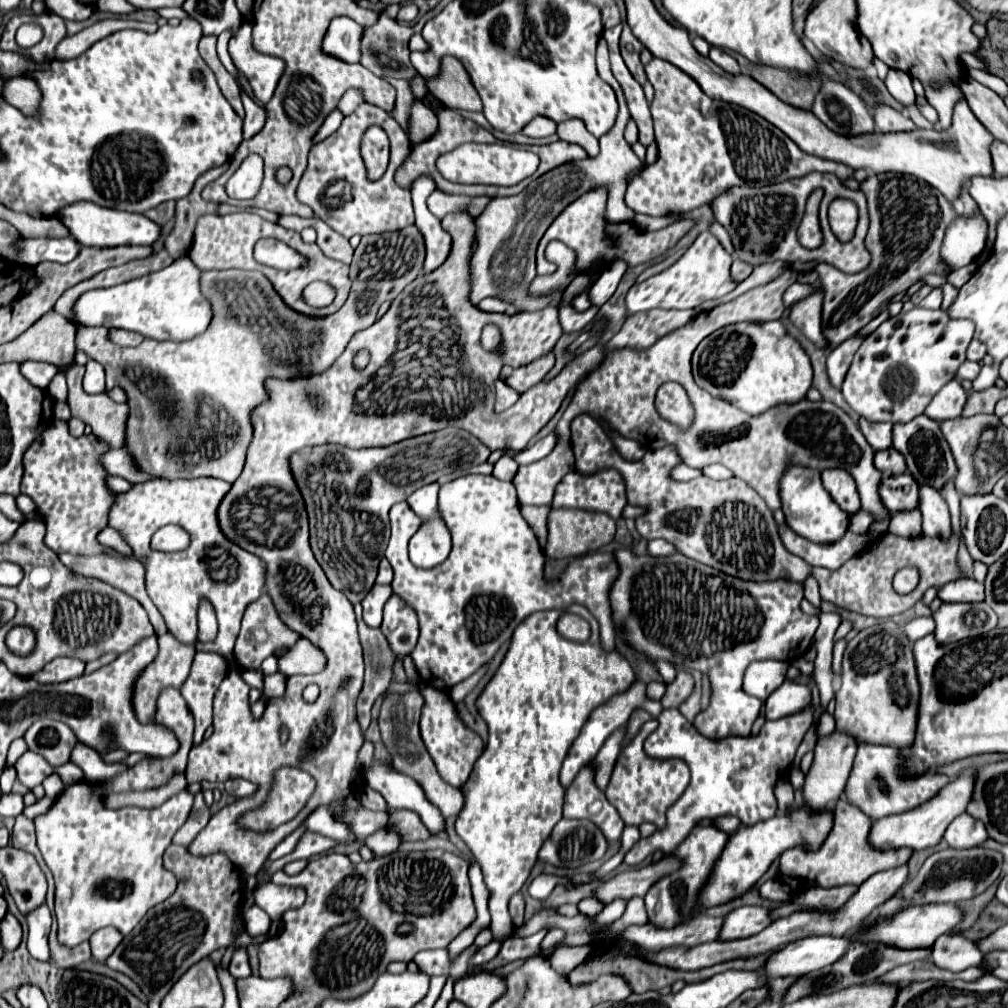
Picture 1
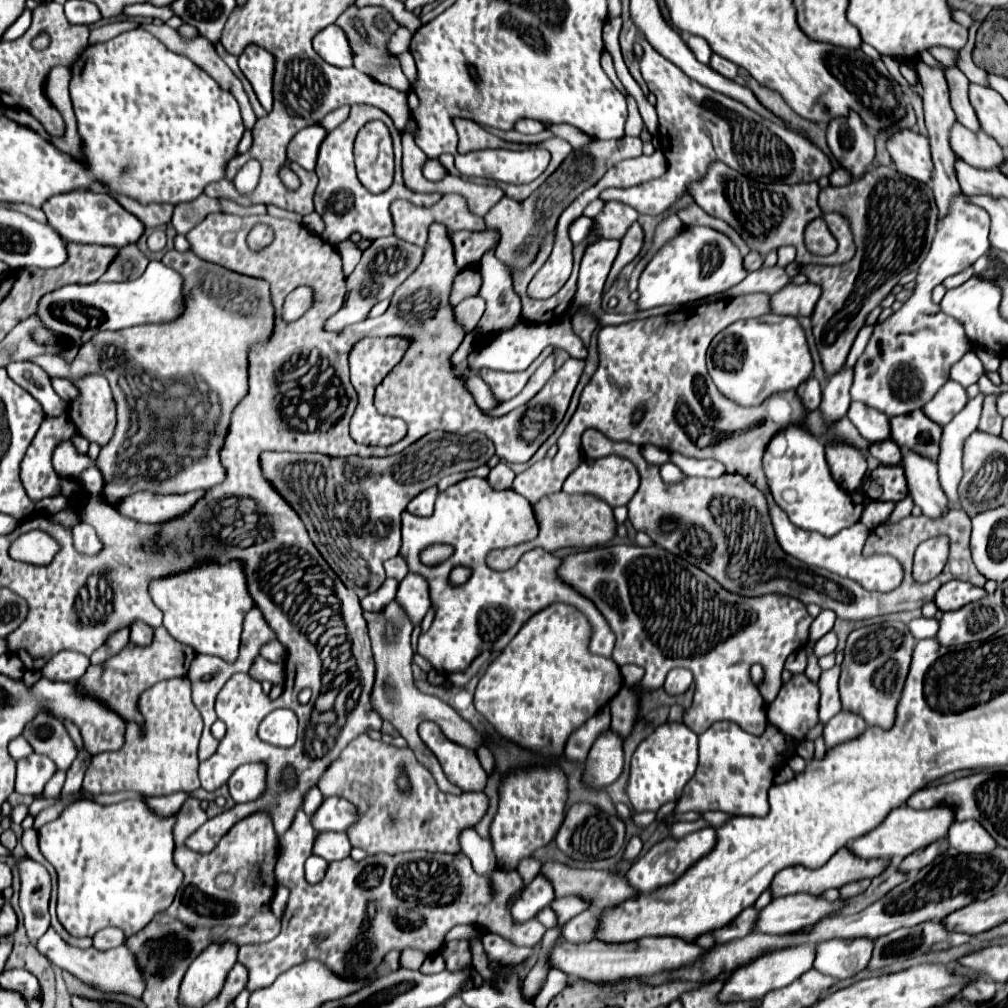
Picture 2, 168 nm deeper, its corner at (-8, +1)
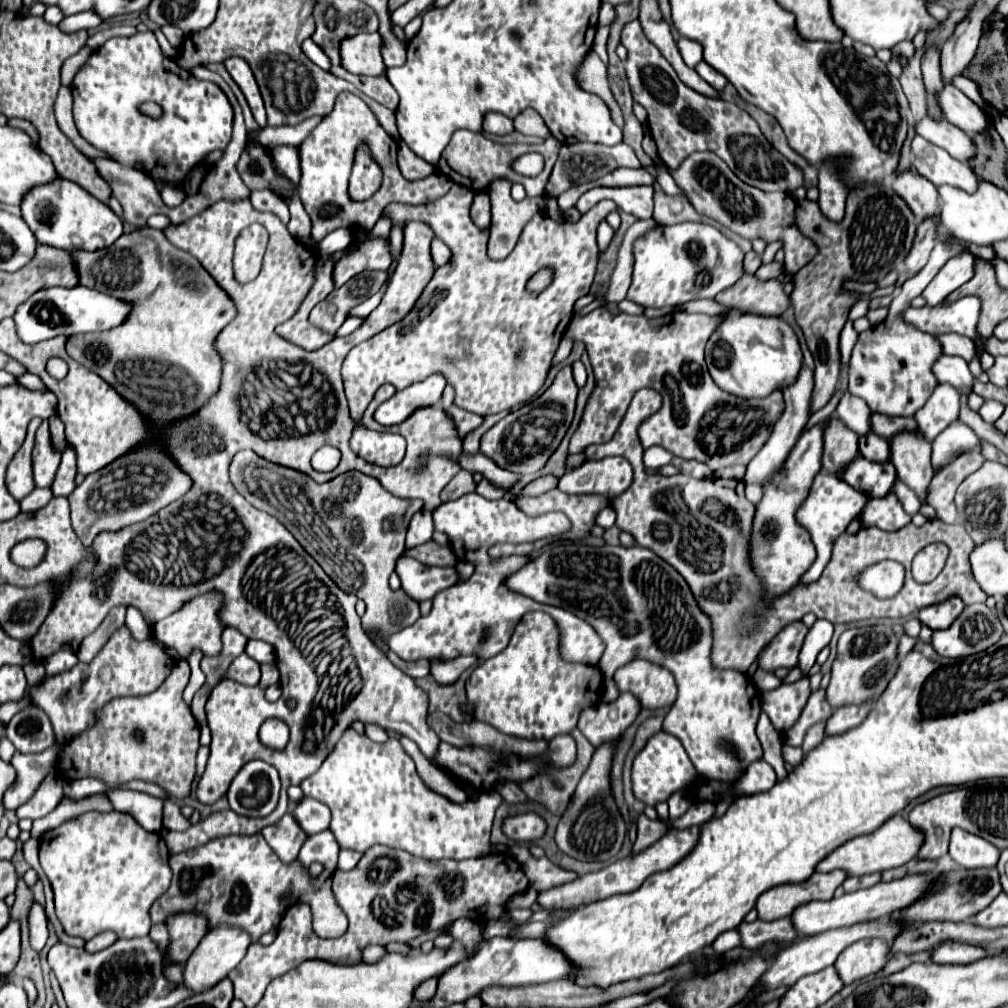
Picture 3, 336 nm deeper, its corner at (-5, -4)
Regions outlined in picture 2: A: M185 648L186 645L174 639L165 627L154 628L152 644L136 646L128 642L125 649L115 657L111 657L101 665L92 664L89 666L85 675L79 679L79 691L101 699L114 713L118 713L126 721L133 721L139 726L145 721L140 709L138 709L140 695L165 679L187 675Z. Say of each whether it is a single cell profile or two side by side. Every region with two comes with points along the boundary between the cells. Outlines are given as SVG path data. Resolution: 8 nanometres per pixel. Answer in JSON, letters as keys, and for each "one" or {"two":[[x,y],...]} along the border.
{"A":"one"}

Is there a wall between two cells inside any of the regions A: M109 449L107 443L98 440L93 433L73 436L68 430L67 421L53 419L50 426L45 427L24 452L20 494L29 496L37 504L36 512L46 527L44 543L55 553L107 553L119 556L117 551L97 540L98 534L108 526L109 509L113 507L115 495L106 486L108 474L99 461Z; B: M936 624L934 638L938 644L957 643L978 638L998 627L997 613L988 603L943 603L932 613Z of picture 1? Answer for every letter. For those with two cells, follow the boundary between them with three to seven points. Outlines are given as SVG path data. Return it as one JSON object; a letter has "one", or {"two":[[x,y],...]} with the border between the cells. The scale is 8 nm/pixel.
{"A":"one","B":"one"}

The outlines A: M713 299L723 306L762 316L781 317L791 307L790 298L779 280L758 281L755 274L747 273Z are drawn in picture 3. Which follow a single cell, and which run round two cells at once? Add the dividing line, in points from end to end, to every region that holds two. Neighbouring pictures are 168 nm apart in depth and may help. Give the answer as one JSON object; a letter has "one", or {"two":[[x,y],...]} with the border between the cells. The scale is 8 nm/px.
{"A":"one"}

